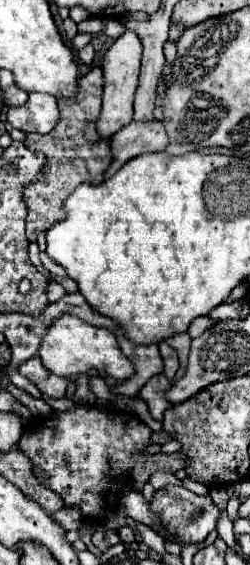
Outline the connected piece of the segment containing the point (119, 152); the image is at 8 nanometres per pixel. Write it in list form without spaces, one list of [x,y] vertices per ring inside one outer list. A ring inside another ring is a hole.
[[[130,122],[126,128],[112,136],[112,164],[104,172],[104,178],[114,176],[128,160],[148,154],[162,152],[168,144],[168,136],[162,122]]]

